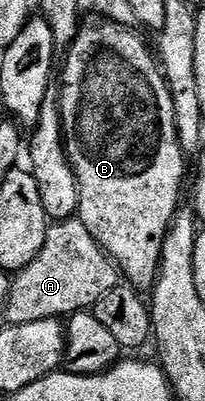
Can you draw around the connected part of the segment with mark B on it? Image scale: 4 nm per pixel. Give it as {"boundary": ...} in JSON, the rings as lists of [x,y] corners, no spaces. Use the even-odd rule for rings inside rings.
{"boundary":[[[95,24],[99,26],[84,25],[79,35],[73,40],[73,44],[66,47],[67,59],[63,62],[63,71],[58,71],[59,82],[63,87],[57,93],[59,103],[59,115],[63,121],[63,145],[67,152],[67,159],[71,165],[72,172],[79,185],[79,208],[77,217],[85,228],[97,240],[97,244],[107,253],[107,257],[119,267],[120,275],[130,285],[140,291],[150,291],[155,284],[155,278],[159,274],[159,261],[161,260],[161,248],[171,228],[171,221],[175,218],[175,211],[180,209],[179,189],[183,186],[183,157],[185,151],[179,145],[179,133],[175,130],[175,102],[171,99],[169,83],[163,76],[163,71],[157,61],[156,55],[138,38],[134,29],[114,24]]]}

